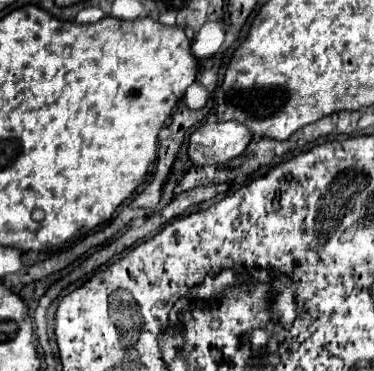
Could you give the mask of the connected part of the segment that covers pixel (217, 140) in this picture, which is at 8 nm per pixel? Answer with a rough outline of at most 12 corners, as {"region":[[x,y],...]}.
{"region":[[207,122],[189,136],[195,166],[225,164],[249,144],[239,122]]}

